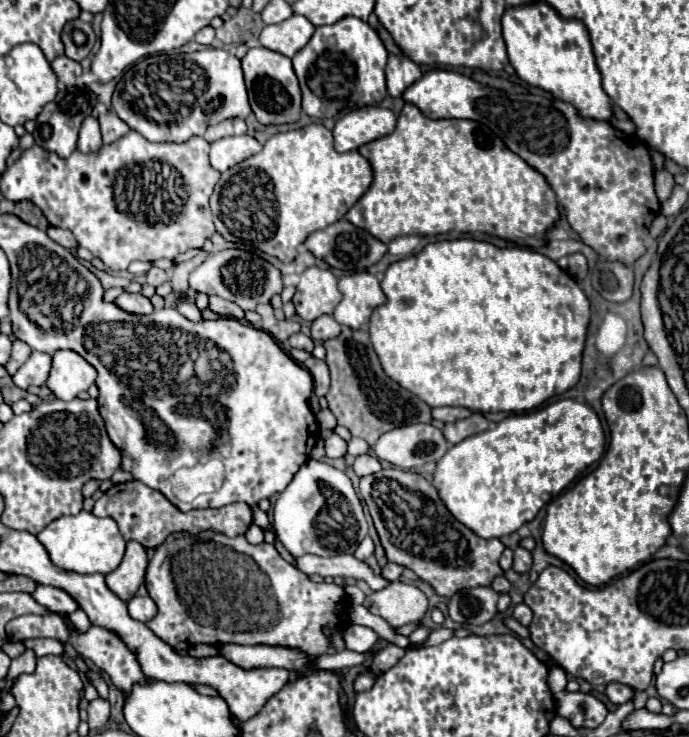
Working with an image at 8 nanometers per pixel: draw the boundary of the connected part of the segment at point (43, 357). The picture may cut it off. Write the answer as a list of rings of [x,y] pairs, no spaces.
[[[31,352],[29,360],[15,372],[13,382],[23,390],[31,384],[41,386],[47,382],[49,370],[51,370],[51,356],[43,352]]]

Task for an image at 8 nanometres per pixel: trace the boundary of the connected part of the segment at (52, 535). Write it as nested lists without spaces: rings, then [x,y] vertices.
[[[81,510],[75,516],[61,516],[53,520],[49,526],[45,526],[39,534],[37,540],[45,546],[51,562],[67,572],[77,572],[77,574],[109,574],[113,572],[123,554],[125,554],[125,538],[121,536],[117,524],[113,518],[99,518],[91,512]]]

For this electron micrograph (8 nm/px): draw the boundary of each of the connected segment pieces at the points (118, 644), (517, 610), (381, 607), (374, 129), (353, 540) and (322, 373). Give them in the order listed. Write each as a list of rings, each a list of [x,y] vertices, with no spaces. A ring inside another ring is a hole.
[[[59,614],[59,616],[63,618],[65,626],[69,628],[69,644],[77,650],[77,654],[81,654],[85,660],[93,662],[93,664],[95,664],[97,668],[101,668],[103,672],[107,672],[109,678],[111,678],[111,682],[113,682],[125,696],[131,694],[131,688],[133,688],[135,684],[147,684],[147,682],[149,682],[149,678],[143,674],[143,670],[141,670],[141,666],[139,666],[139,662],[137,662],[137,654],[135,654],[133,650],[129,650],[129,646],[127,646],[115,632],[111,632],[111,630],[107,630],[107,628],[101,628],[101,626],[95,626],[95,624],[93,624],[89,630],[81,632],[81,630],[77,630],[77,628],[73,626],[73,622],[69,620],[67,614]]]
[[[517,604],[513,608],[513,618],[517,622],[521,622],[523,626],[529,626],[531,624],[531,618],[533,618],[533,612],[531,612],[531,608],[527,604]]]
[[[397,580],[387,588],[369,594],[363,606],[391,626],[403,626],[409,622],[421,622],[427,612],[427,598],[417,586]]]
[[[365,106],[345,114],[335,122],[333,138],[337,152],[357,150],[359,146],[383,138],[395,130],[397,116],[381,106]]]
[[[307,460],[277,498],[273,526],[283,546],[295,558],[305,554],[323,558],[353,554],[359,542],[367,536],[367,520],[351,480],[345,472],[317,460]]]
[[[309,356],[303,364],[311,372],[311,376],[313,376],[315,394],[317,396],[325,396],[329,392],[329,368],[327,368],[325,360],[317,360],[315,356]]]

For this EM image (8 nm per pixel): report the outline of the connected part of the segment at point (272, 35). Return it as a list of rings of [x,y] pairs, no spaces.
[[[293,14],[291,18],[279,24],[265,26],[259,34],[259,42],[265,48],[291,58],[297,50],[301,50],[309,42],[313,32],[315,32],[315,26],[305,16]]]

